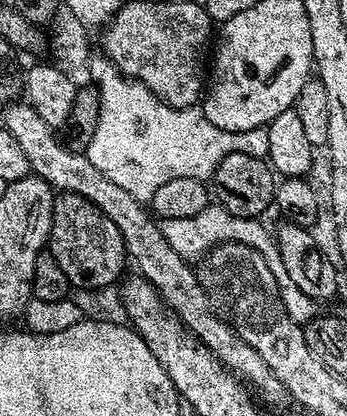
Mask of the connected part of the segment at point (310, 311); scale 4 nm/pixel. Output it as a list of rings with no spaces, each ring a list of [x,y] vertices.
[[[199,218],[197,220],[165,220],[162,224],[164,238],[168,238],[172,250],[176,250],[176,254],[180,254],[187,262],[194,262],[197,261],[199,257],[205,257],[206,253],[210,251],[213,245],[223,242],[237,242],[239,244],[252,246],[268,262],[268,266],[272,270],[272,274],[278,283],[278,296],[282,300],[282,305],[286,307],[288,315],[290,315],[293,320],[299,322],[310,320],[316,315],[316,301],[312,298],[308,298],[308,294],[304,294],[304,290],[300,290],[296,286],[296,282],[292,282],[292,278],[288,278],[288,270],[284,270],[284,262],[280,258],[275,237],[271,235],[271,233],[269,236],[266,232],[257,232],[256,229],[250,228],[254,226],[238,226],[242,228],[233,228],[232,225],[225,224],[222,220],[206,219],[207,218]]]

